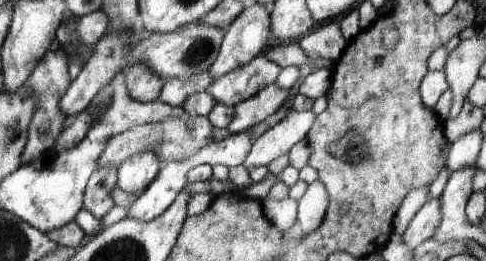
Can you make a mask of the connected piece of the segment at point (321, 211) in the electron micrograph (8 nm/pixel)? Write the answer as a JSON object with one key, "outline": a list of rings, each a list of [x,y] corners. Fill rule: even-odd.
{"outline":[[[317,179],[307,185],[305,194],[298,200],[296,223],[303,234],[313,232],[325,218],[328,207],[328,192],[325,185]]]}

